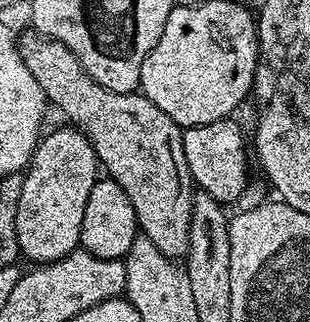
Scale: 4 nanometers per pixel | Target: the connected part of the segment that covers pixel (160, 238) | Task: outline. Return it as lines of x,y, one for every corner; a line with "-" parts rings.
29,30
26,36
22,35
19,40
21,57
23,62
27,62
27,70
31,70
35,82
43,86
43,94
50,105
53,104
66,116
68,123
74,128
78,128
91,142
95,150
100,167
107,171
108,179
119,182
131,198
131,206
135,206
135,218
140,235
145,236
164,256
183,258
189,253
189,231
191,230
191,214
193,213
193,193
195,185
191,174
187,170
187,158
183,158
183,131
180,124
177,124
155,102
151,102
146,96
137,92
109,92
57,40
46,40
38,33

